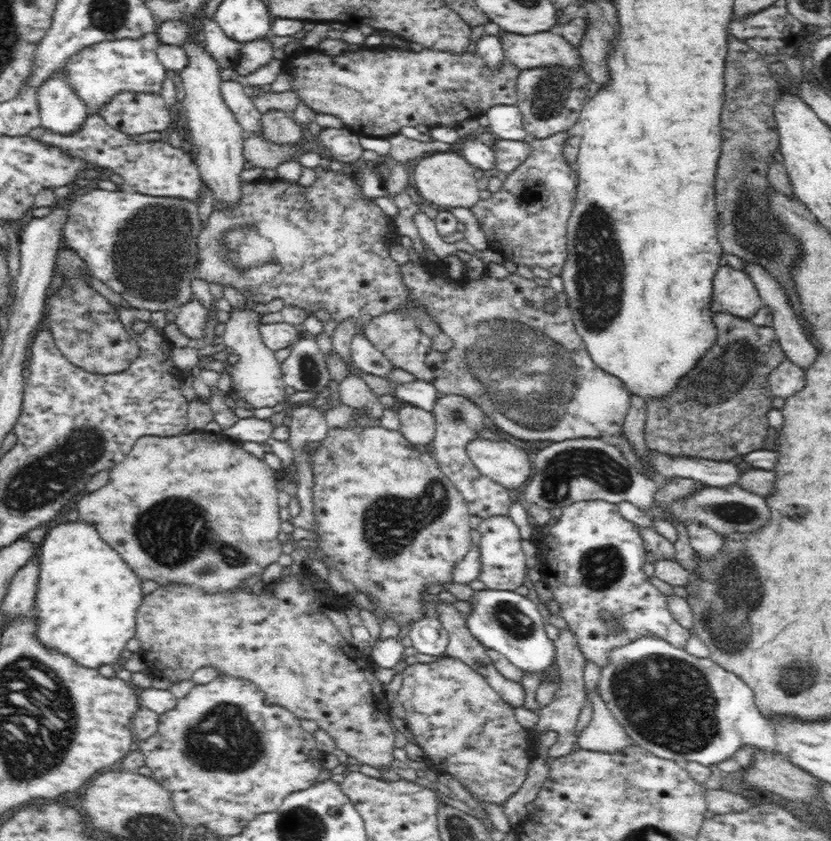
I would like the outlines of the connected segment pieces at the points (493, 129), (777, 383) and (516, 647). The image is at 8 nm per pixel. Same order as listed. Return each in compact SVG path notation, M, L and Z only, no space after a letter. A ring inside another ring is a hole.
M500 104L490 108L485 115L489 123L487 131L497 139L524 141L527 136L521 111L516 105Z
M787 358L773 369L771 376L768 376L768 388L774 397L781 396L787 399L800 392L804 384L805 369L792 364Z
M478 590L469 601L472 610L466 616L466 626L472 636L485 649L492 649L503 655L514 666L525 672L545 672L542 681L556 676L556 644L548 638L544 625L547 623L540 611L528 598L508 590ZM552 664L556 664L552 669Z

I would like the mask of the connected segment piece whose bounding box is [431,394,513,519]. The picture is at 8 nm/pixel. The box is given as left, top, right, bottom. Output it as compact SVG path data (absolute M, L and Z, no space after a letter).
M440 395L432 410L436 419L436 432L432 443L432 454L436 458L440 470L448 476L452 484L460 491L467 502L472 516L488 518L508 515L508 508L513 503L510 498L510 489L484 476L468 457L466 446L479 438L478 432L485 428L484 411L471 400L462 395Z

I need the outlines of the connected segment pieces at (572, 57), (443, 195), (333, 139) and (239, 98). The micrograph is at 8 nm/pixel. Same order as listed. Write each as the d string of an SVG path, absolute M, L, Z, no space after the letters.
M502 31L500 42L505 58L520 70L540 66L584 69L578 48L562 35L550 31L532 35Z
M455 150L448 152L433 152L432 156L426 156L418 160L411 175L418 194L438 206L452 208L472 208L480 200L480 188L474 177L475 169Z
M322 128L320 130L320 141L328 148L328 152L334 160L343 163L355 164L362 157L363 148L359 142L359 135L355 135L347 128Z
M226 80L221 82L220 88L224 103L232 110L246 135L264 139L261 113L246 93L245 86L239 80Z

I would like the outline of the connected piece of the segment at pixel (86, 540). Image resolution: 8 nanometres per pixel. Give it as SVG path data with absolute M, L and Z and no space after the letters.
M65 521L50 528L38 548L40 566L34 616L36 634L42 645L47 650L68 654L82 667L98 669L103 664L116 664L126 650L127 642L136 638L137 611L145 598L141 578L112 546L102 540L96 527L86 521Z

